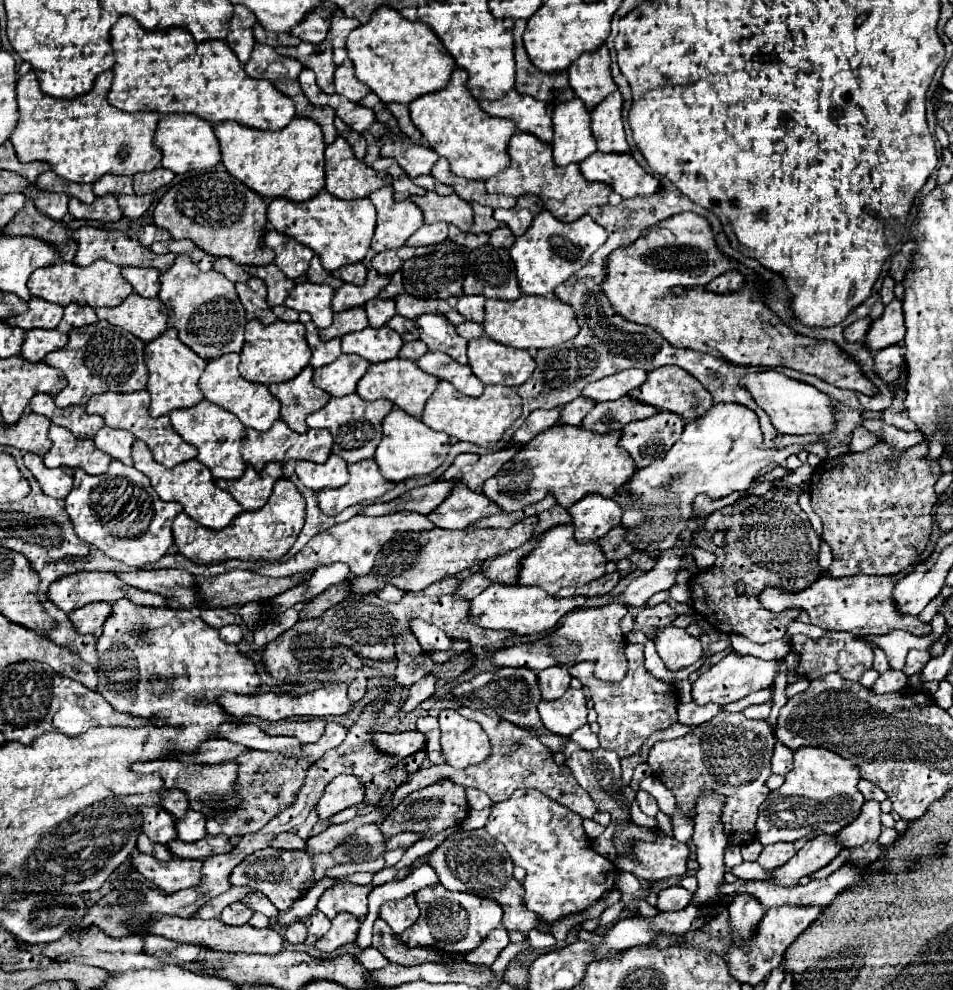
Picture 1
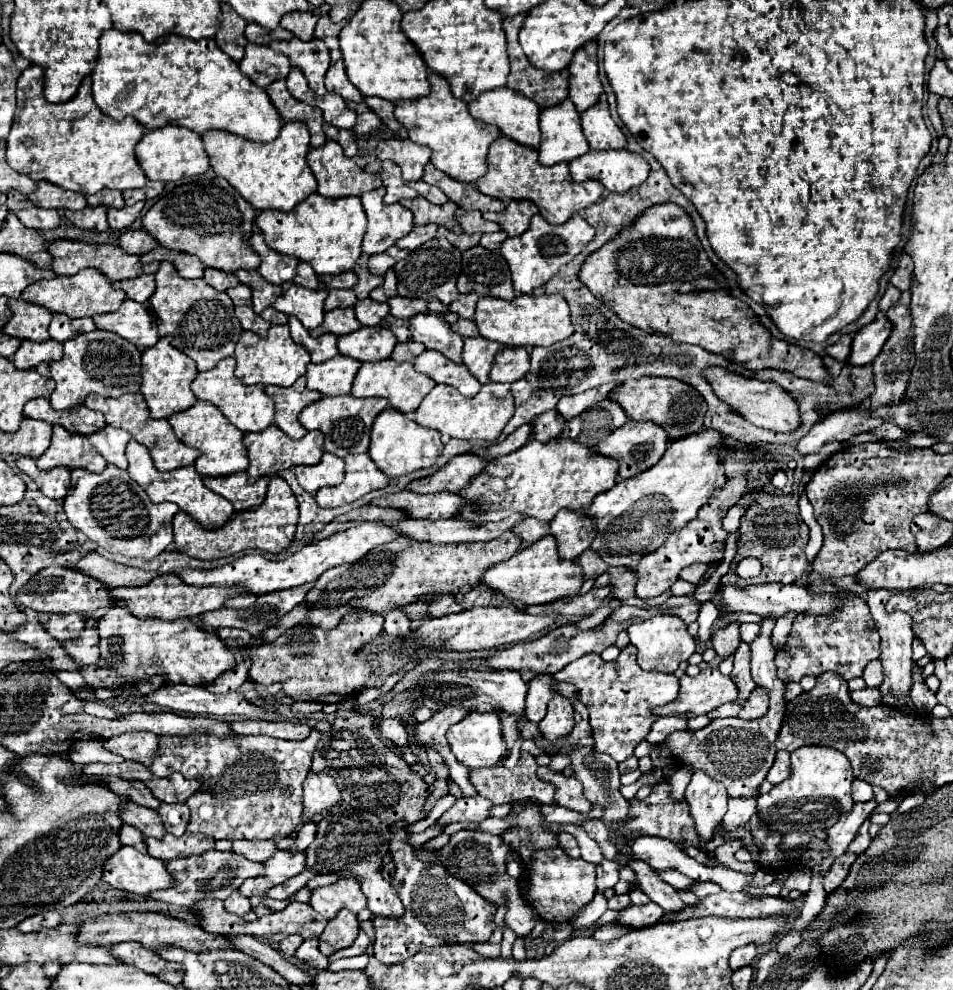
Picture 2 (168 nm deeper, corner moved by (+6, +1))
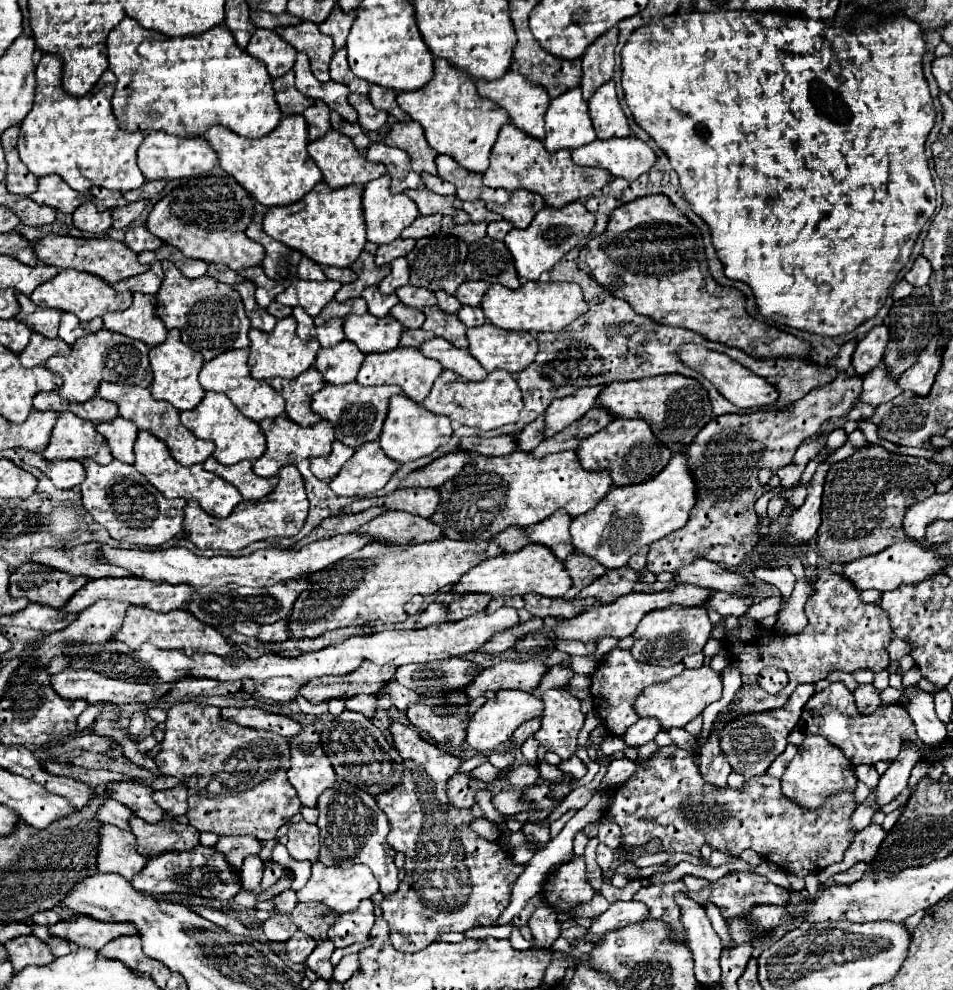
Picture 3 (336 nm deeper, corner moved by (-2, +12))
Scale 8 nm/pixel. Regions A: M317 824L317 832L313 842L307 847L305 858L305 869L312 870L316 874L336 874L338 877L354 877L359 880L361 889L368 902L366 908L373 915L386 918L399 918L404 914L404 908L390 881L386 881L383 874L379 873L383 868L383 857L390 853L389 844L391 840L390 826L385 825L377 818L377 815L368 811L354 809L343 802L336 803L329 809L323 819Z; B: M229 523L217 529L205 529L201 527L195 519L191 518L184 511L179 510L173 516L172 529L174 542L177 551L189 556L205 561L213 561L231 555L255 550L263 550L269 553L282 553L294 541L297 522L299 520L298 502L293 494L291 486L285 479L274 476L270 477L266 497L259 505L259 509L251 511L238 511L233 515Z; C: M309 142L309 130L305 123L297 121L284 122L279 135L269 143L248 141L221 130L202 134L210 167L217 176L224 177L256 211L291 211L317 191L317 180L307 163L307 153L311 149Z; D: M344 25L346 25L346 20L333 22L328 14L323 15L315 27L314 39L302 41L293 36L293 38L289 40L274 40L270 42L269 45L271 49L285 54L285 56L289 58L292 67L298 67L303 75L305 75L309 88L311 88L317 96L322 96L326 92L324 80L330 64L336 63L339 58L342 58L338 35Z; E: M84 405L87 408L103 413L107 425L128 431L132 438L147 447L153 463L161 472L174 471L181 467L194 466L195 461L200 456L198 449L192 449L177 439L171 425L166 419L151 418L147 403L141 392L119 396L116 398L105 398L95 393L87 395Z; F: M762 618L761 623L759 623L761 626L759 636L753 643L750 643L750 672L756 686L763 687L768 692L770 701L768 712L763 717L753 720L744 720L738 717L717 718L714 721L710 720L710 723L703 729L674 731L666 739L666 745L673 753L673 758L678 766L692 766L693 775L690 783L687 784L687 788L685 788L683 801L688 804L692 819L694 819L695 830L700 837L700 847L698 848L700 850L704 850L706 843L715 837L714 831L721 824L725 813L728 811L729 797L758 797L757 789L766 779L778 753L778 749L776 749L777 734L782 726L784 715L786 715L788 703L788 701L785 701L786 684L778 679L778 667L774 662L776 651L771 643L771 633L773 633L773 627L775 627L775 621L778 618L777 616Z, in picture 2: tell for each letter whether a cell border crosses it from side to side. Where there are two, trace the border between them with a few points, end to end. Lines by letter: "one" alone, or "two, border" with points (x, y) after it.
A: one
B: one
C: one
D: two, border (314, 38), (318, 38), (328, 49), (330, 63)
E: one
F: two, border (693, 772), (695, 770), (704, 770), (726, 788), (729, 796)

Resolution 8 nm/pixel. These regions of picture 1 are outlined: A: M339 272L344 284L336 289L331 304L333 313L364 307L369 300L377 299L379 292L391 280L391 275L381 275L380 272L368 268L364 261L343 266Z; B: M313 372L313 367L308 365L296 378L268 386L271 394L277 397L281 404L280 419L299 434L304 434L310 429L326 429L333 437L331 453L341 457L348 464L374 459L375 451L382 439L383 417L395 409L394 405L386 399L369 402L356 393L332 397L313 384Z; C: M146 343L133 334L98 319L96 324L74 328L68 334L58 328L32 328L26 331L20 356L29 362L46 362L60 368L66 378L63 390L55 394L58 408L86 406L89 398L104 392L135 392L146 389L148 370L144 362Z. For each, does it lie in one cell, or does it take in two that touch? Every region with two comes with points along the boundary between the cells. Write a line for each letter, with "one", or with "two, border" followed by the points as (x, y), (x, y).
A: two, border (369, 268), (366, 271), (364, 282), (360, 285), (344, 283)
B: two, border (331, 396), (324, 405), (315, 410), (305, 420), (306, 426), (309, 429)
C: two, border (68, 334), (66, 344), (56, 350), (52, 350), (44, 360)

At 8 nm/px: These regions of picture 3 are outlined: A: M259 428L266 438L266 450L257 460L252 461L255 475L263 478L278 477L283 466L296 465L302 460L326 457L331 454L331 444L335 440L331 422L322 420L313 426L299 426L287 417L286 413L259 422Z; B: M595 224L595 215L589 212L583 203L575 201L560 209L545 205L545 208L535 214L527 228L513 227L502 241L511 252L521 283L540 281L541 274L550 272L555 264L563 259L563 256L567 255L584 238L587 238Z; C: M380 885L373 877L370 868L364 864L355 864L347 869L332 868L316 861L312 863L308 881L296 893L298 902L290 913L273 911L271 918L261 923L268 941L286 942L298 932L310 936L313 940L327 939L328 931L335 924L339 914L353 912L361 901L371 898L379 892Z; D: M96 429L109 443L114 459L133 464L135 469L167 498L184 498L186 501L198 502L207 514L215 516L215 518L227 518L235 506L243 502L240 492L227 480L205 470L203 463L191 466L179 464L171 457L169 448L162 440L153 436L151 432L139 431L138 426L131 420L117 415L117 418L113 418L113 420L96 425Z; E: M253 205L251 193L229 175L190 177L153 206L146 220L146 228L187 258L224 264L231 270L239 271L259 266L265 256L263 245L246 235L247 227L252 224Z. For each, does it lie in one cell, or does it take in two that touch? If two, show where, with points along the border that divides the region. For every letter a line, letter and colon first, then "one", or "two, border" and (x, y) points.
A: one
B: one
C: two, border (298, 901), (322, 901), (339, 913)
D: two, border (139, 431), (133, 442), (133, 464)
E: one

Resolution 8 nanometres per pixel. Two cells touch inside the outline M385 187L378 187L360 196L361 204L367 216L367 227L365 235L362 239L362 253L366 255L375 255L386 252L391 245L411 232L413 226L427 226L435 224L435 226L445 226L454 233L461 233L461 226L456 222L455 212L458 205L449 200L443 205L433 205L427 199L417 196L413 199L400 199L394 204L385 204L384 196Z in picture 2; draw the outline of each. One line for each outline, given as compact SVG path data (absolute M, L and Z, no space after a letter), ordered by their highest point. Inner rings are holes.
M378 187L360 196L367 216L367 227L362 239L362 253L375 255L386 252L391 245L411 232L413 214L399 202L385 204L385 187Z
M417 196L413 199L400 199L399 204L407 208L413 214L414 226L445 226L454 233L461 233L461 226L456 222L455 212L458 205L449 200L443 205L433 205L427 199Z

